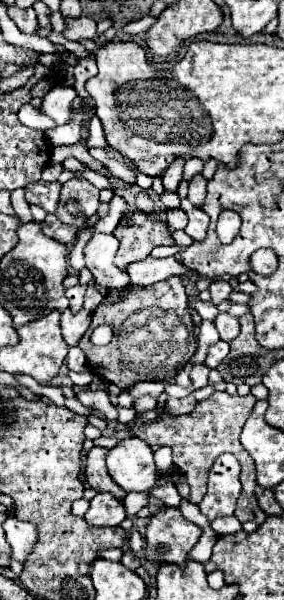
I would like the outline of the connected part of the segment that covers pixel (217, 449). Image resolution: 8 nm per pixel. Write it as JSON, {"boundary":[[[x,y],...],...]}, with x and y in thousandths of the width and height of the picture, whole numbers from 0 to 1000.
{"boundary":[[[757,653],[743,663],[729,663],[715,670],[694,670],[694,677],[673,690],[651,690],[651,693],[588,693],[588,690],[574,690],[567,703],[525,707],[525,710],[504,710],[496,717],[482,717],[482,728],[525,737],[525,743],[539,750],[553,750],[560,743],[602,743],[609,747],[609,773],[658,793],[658,803],[665,803],[665,813],[673,813],[665,833],[680,840],[701,840],[725,823],[729,790],[736,790],[757,763],[778,760],[785,753],[827,757],[827,763],[849,773],[849,807],[856,807],[842,840],[827,847],[827,860],[849,870],[884,867],[898,873],[919,873],[940,863],[940,857],[912,847],[905,830],[898,830],[898,810],[905,810],[905,803],[898,803],[898,773],[891,773],[891,767],[877,763],[877,757],[863,753],[863,747],[842,737],[842,720],[849,720],[849,713],[870,700],[877,687],[891,683],[898,670],[905,667],[884,657],[813,660],[799,653]]]}

